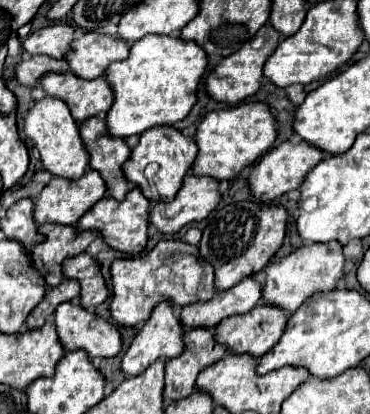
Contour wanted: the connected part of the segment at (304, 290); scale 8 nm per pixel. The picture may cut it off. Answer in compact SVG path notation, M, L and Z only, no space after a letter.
M336 239L326 243L308 243L292 251L280 263L270 265L266 269L262 297L264 297L264 303L278 305L278 307L284 307L288 313L294 313L300 303L312 297L312 293L336 289L336 283L342 279L342 275L344 275L344 253L342 253L342 245Z

